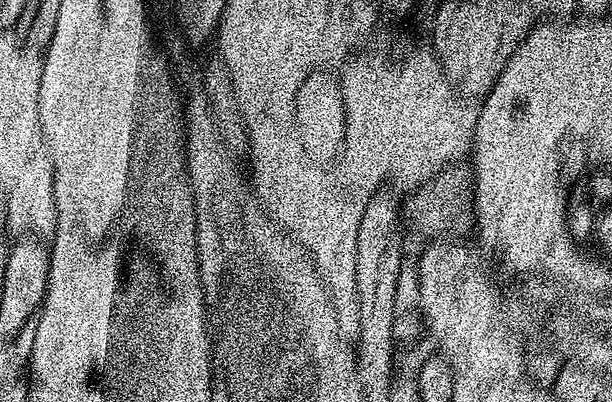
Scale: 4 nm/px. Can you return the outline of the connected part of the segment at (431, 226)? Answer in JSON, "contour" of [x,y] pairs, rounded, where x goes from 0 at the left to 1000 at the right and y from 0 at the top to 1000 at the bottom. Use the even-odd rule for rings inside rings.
{"contour":[[[766,408],[725,415],[681,470],[668,473],[654,510],[657,555],[683,590],[696,595],[761,595],[778,570],[775,537],[775,425]]]}

